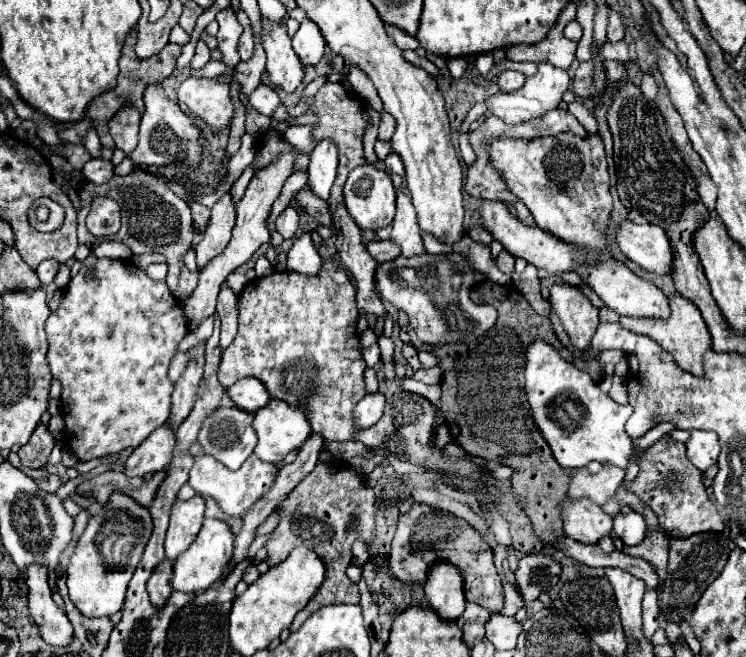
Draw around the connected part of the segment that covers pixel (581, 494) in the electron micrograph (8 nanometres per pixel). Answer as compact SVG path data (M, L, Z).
M604 466L602 472L598 474L590 474L588 468L578 470L572 480L570 480L570 488L568 488L568 498L580 500L580 498L588 498L592 502L608 502L608 498L614 496L616 488L622 484L624 480L624 470L612 470L612 466Z

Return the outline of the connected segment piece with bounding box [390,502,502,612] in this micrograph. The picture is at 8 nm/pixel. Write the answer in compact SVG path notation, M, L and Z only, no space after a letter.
M414 502L406 514L400 516L398 530L390 550L390 568L402 582L424 584L428 568L434 562L448 560L456 564L464 576L464 592L468 602L476 602L492 612L502 608L502 584L492 562L492 550L484 538L462 518L456 518L438 508Z

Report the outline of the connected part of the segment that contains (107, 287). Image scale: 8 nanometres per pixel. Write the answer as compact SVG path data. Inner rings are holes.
M90 254L84 262L82 262L82 268L80 272L70 280L66 292L64 292L64 298L58 306L56 312L52 312L46 320L46 336L48 336L48 364L50 364L50 370L54 374L56 380L60 380L62 384L62 414L64 414L64 422L66 422L66 428L64 428L64 434L62 434L62 440L64 444L76 454L76 458L80 458L82 462L86 460L94 460L94 458L102 458L102 456L108 456L108 454L116 454L128 446L138 446L142 444L148 434L152 430L156 430L160 424L166 422L166 418L170 416L170 396L172 396L172 390L174 390L174 384L168 380L168 364L170 360L174 358L176 354L176 348L180 344L180 340L188 334L188 326L184 322L184 314L180 312L180 302L176 298L172 298L166 282L156 282L156 280L150 280L142 268L136 268L132 266L130 262L126 260L110 260L110 258L96 258L94 254ZM90 268L94 268L94 276L88 276Z

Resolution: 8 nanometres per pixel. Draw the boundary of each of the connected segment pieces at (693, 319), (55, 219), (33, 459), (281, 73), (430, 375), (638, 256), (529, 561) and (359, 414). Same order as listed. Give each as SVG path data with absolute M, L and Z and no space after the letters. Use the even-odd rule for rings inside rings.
M674 292L672 296L668 296L668 304L670 304L670 316L668 318L630 318L630 316L620 316L620 324L622 328L634 332L634 334L642 334L642 336L648 336L652 338L654 342L658 342L668 354L674 356L676 364L682 368L682 370L688 370L692 374L700 374L702 370L702 356L704 356L704 350L712 348L710 344L710 334L708 334L708 328L702 320L702 314L698 312L698 306L684 298L682 294Z
M40 198L35 202L33 207L30 224L39 232L52 232L59 229L64 221L65 213L64 209L56 202L53 202L50 198ZM38 206L45 206L49 210L49 217L46 221L40 222L37 220L35 210Z
M40 424L32 438L28 440L28 444L24 444L18 454L20 454L20 460L24 466L28 468L44 468L48 464L48 458L50 458L50 452L52 452L52 446L54 446L54 438L52 434Z
M262 18L262 46L266 50L266 72L270 84L286 94L296 92L304 80L304 66L290 46L286 24L270 24Z
M432 366L432 368L426 368L426 370L420 368L418 372L414 372L414 378L424 382L424 384L440 384L442 376L444 376L444 372L438 366Z
M624 222L616 236L616 242L620 250L644 270L660 276L672 274L674 270L672 246L660 226L650 222L646 224Z
M528 554L520 560L516 570L516 584L526 604L534 602L540 594L548 592L560 580L560 562L544 554Z
M366 394L354 408L354 424L356 430L366 430L374 426L382 418L384 410L384 394Z

